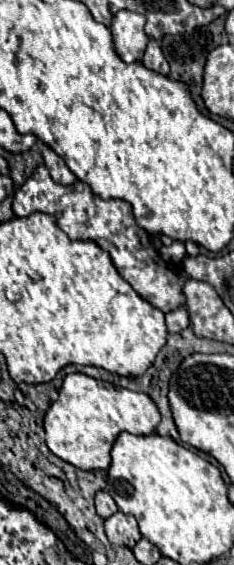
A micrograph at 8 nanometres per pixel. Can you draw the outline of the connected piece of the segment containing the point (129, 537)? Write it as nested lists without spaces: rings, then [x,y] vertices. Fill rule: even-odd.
[[[120,511],[106,519],[106,537],[112,545],[122,545],[128,549],[134,549],[134,545],[142,539],[136,519]]]

